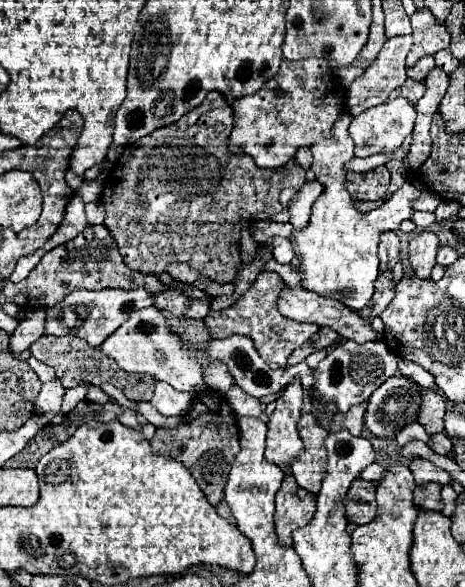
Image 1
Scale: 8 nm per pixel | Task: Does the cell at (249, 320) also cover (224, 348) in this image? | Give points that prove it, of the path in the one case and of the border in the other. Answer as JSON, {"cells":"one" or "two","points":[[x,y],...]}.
{"cells":"two","points":[[213,338],[225,339],[232,335],[249,337],[254,342],[254,347],[256,347],[260,357],[272,369],[287,366]]}

